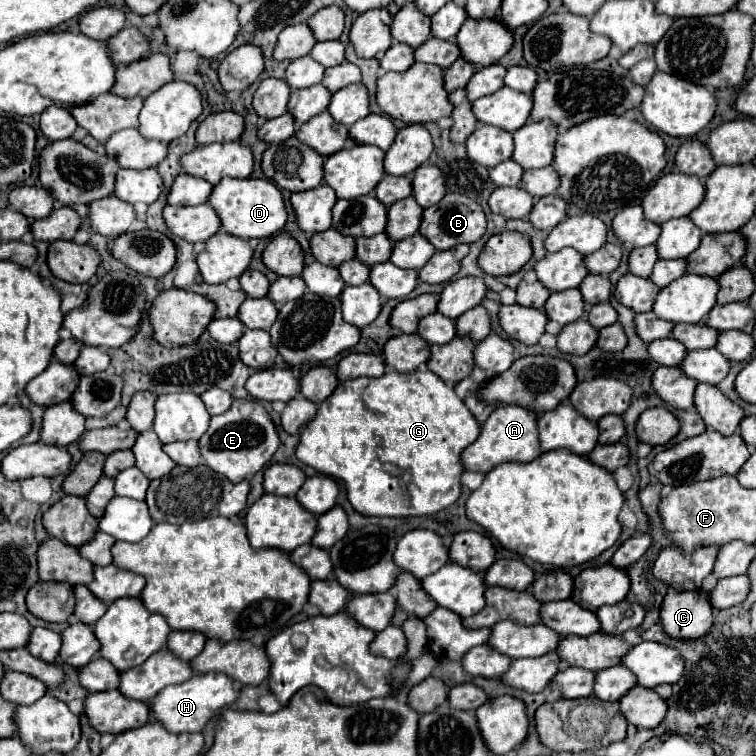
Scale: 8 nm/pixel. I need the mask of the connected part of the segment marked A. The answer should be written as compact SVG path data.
M496 406L496 410L484 422L480 436L474 444L464 448L462 452L462 466L466 472L480 472L486 474L498 464L504 462L528 462L538 458L542 452L538 448L538 430L536 430L536 416L520 406Z

